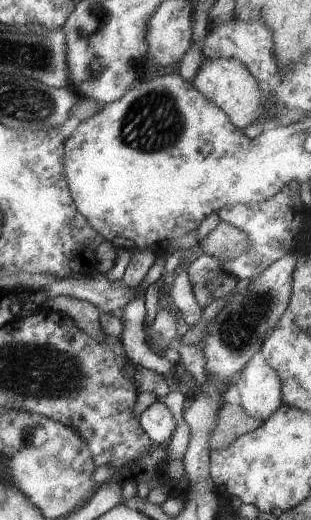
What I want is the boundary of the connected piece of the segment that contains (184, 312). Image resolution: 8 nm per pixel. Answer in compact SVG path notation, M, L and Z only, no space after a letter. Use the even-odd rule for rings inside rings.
M180 272L175 279L169 279L170 296L178 320L185 321L191 327L200 320L202 308L195 299L194 293L188 288L187 278L187 272Z

